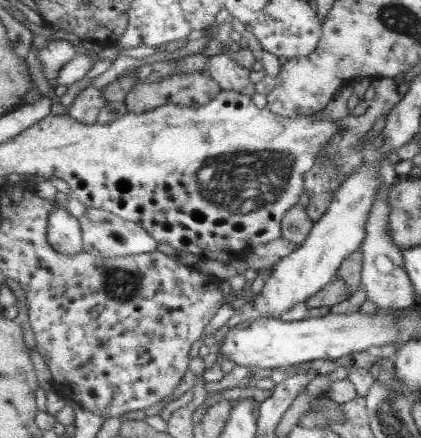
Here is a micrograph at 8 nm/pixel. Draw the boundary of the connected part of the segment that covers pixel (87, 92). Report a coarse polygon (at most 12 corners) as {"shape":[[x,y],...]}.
{"shape":[[92,79],[73,99],[69,115],[87,125],[105,107],[103,88]]}

